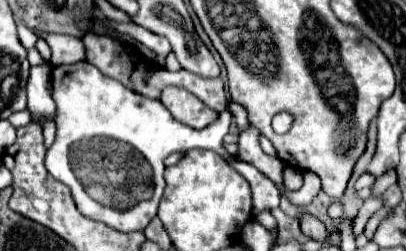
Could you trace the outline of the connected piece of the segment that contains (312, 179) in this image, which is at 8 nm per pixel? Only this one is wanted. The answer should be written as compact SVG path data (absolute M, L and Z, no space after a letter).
M304 171L303 173L304 182L300 190L292 192L288 191L286 187L278 186L280 192L285 194L293 204L301 206L310 203L321 190L321 181L315 173L311 171Z

